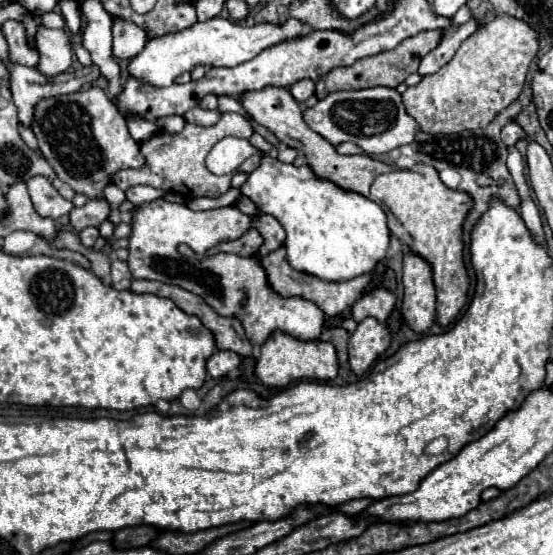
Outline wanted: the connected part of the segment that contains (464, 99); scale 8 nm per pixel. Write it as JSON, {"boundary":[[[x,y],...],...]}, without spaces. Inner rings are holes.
{"boundary":[[[495,17],[467,41],[437,73],[423,77],[401,95],[405,111],[417,121],[419,131],[451,135],[465,129],[487,127],[493,117],[509,107],[521,93],[527,67],[537,55],[537,33],[521,19]]]}

